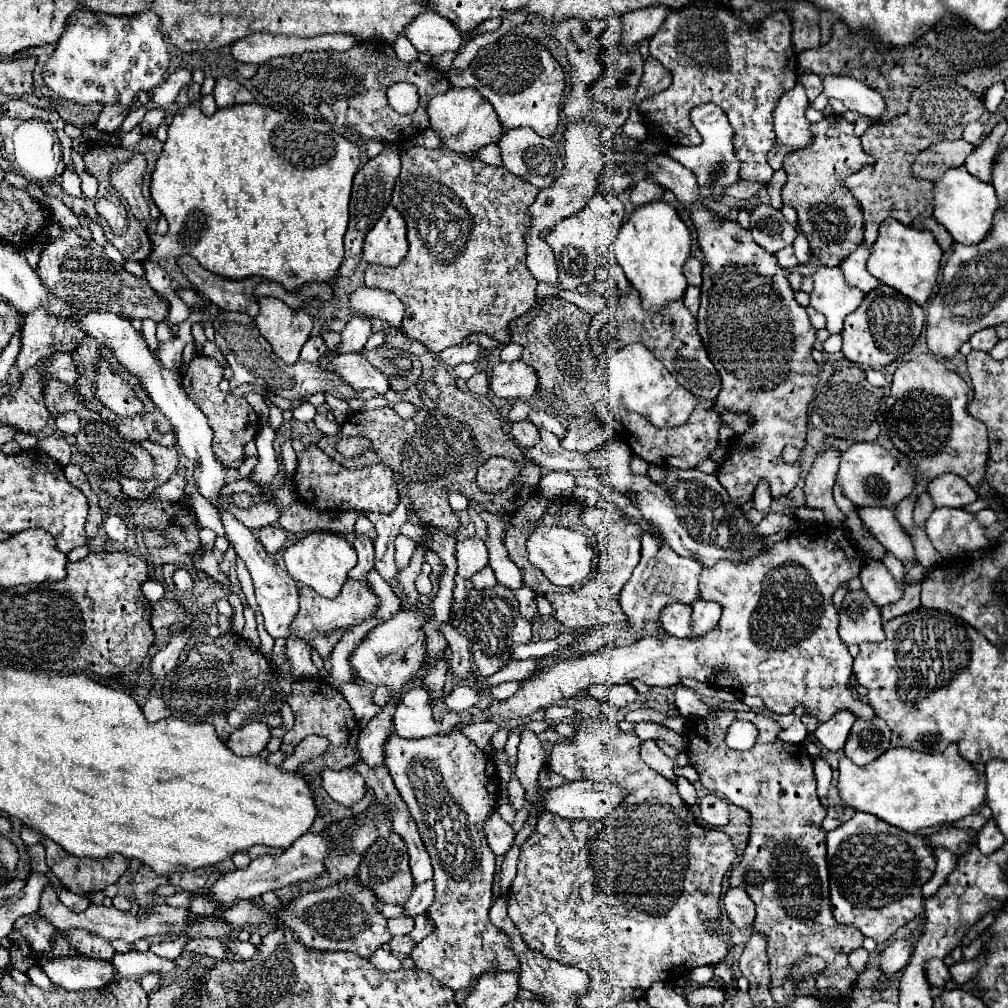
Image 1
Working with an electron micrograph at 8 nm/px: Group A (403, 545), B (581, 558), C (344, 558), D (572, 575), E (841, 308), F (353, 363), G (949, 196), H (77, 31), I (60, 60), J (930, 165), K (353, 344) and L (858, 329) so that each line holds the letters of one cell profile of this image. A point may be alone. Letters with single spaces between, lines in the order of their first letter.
A
B D
C
E
F
G
H I
J
K
L

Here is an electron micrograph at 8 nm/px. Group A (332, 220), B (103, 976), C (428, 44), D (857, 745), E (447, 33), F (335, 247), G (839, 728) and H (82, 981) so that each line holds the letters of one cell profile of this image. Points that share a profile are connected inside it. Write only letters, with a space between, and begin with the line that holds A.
A F
B H
C E
D
G

